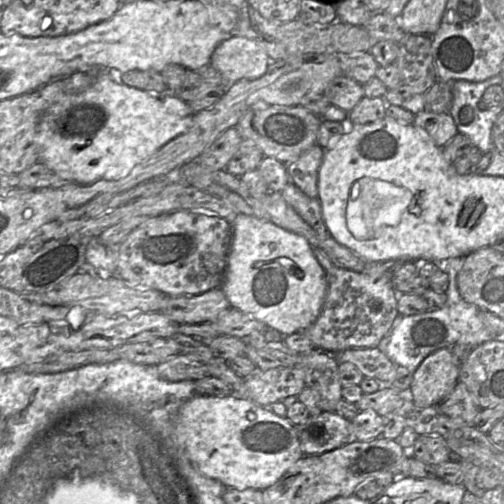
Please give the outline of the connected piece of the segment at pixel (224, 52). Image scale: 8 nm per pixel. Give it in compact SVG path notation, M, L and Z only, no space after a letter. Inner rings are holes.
M234 36L218 44L209 65L221 74L228 87L242 79L260 78L266 73L269 63L270 58L259 42Z

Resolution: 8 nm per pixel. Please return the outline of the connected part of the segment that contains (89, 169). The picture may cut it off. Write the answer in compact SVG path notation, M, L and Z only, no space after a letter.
M103 72L82 92L64 97L51 105L40 117L35 142L38 161L46 165L67 183L90 185L99 180L126 177L138 164L146 161L161 147L191 126L194 112L189 104L170 92L151 93L120 82L120 75Z

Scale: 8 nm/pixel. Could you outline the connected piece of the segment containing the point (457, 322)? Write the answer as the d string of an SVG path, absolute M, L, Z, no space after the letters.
M454 257L440 265L449 278L449 286L446 291L447 301L441 309L411 316L399 314L396 317L395 325L390 333L377 347L396 366L406 367L414 373L429 354L441 348L449 348L456 344L470 345L475 348L484 342L496 339L496 336L491 334L481 321L480 309L474 304L466 302L459 293L457 276L463 262L464 257Z

